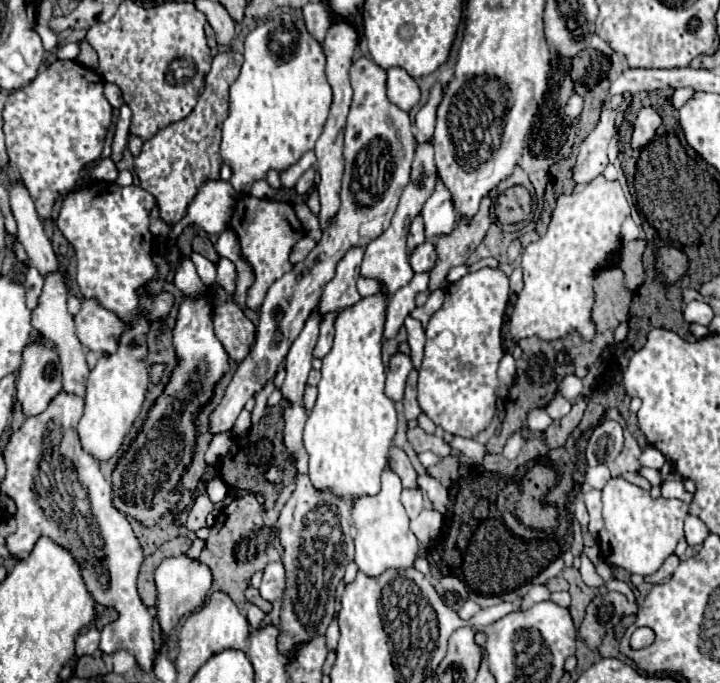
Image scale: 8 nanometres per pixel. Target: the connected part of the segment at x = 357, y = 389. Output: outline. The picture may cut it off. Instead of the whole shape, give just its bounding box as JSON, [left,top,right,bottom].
[304,295,396,503]

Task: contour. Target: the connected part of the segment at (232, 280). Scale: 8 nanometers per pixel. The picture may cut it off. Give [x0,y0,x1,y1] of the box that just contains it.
[216,259,236,299]

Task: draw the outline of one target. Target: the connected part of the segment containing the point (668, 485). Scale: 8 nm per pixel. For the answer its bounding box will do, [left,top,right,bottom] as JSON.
[662,481,694,503]

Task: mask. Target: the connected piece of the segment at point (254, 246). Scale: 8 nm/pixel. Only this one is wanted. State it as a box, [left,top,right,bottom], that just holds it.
[230,195,304,311]

